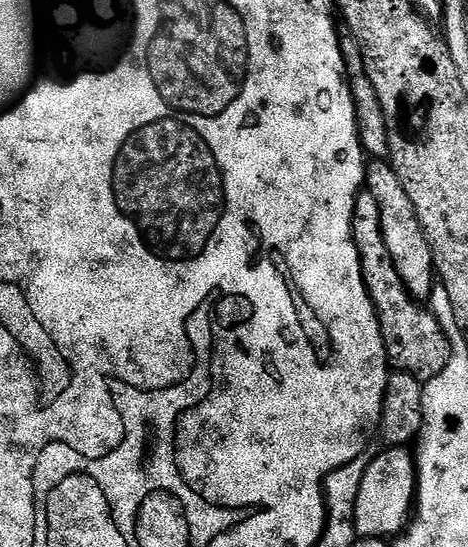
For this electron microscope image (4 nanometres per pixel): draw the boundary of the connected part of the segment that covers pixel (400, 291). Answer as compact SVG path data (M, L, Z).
M366 189L361 190L354 201L352 236L362 265L364 284L376 310L376 320L380 326L389 364L397 371L410 373L421 384L428 383L438 377L442 369L446 369L452 346L448 334L432 316L431 310L423 302L413 299L402 277L398 277L398 269L394 269L390 249L386 249L386 241L382 237L382 217L378 201L374 201L374 195Z

